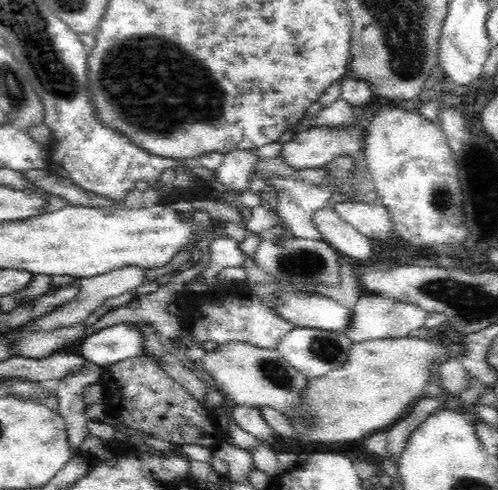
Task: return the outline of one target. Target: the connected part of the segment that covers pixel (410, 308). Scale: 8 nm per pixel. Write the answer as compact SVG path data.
M365 292L358 297L356 306L353 308L353 319L347 326L345 335L354 343L382 338L407 337L412 330L423 326L427 314L428 312L416 304Z

